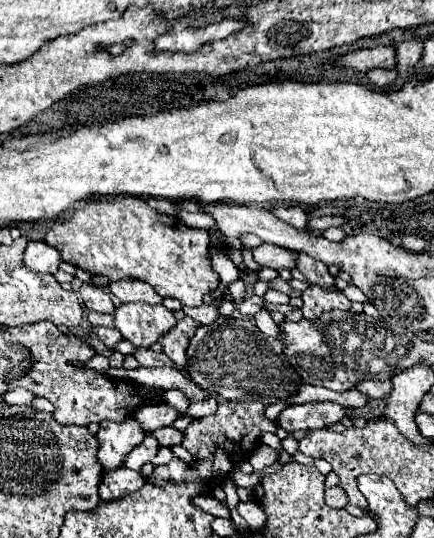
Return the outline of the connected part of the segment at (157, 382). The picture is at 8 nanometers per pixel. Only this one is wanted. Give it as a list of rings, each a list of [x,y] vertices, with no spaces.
[[[142,366],[136,370],[110,368],[104,376],[110,380],[134,382],[138,386],[150,386],[160,390],[182,390],[190,400],[204,400],[210,396],[206,390],[184,378],[182,372],[176,368],[142,368]]]

